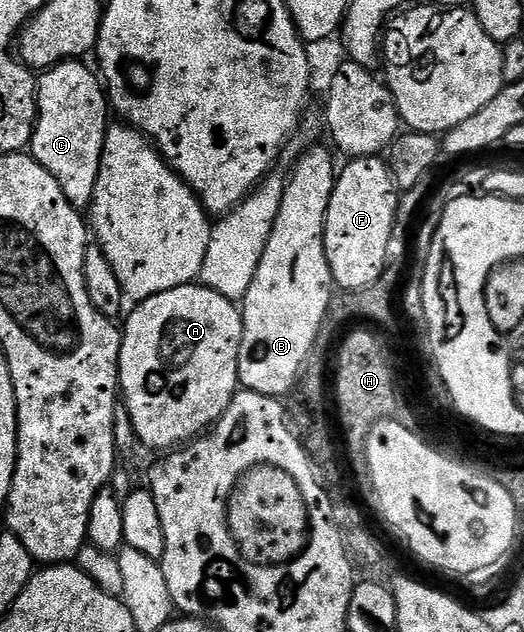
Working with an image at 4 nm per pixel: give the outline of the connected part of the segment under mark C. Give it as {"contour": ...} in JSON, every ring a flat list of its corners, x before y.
{"contour":[[71,60,68,62,61,62,58,66,51,66,49,70,41,71,40,77,36,82,36,89,38,92,38,116,34,124,34,137,30,139,28,147,29,153,41,164,46,171,60,184,60,188,64,192,64,196,73,204,79,211,85,211,89,207,92,200,92,192,96,192,96,176,100,172,100,160,102,159,102,149,104,148,104,136,106,135,106,127,108,119,106,119,106,110,108,114,108,94,104,89,103,83,100,81,99,75,86,67,87,63,82,60]]}

